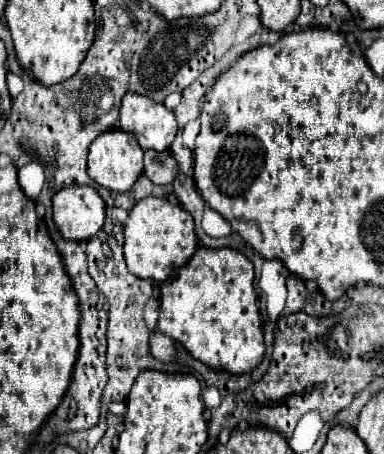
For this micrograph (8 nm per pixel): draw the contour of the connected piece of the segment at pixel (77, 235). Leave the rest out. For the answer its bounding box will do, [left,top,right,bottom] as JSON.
[52,185,106,241]

